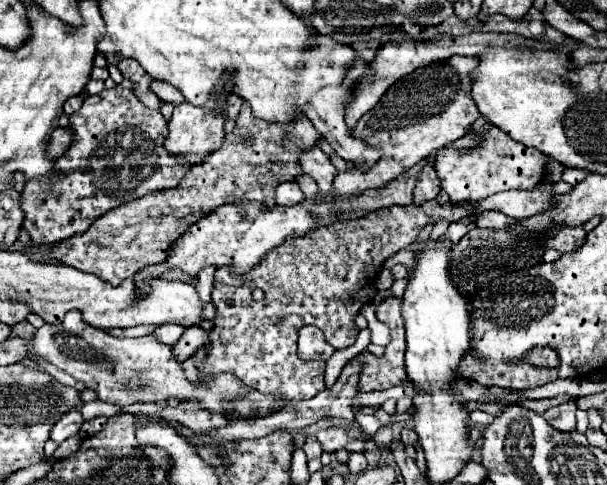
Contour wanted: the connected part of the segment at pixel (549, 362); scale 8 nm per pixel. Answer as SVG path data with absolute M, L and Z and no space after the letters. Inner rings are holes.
M544 346L544 348L532 348L532 352L528 352L528 356L524 356L524 364L532 364L536 368L558 368L560 358L554 348Z

